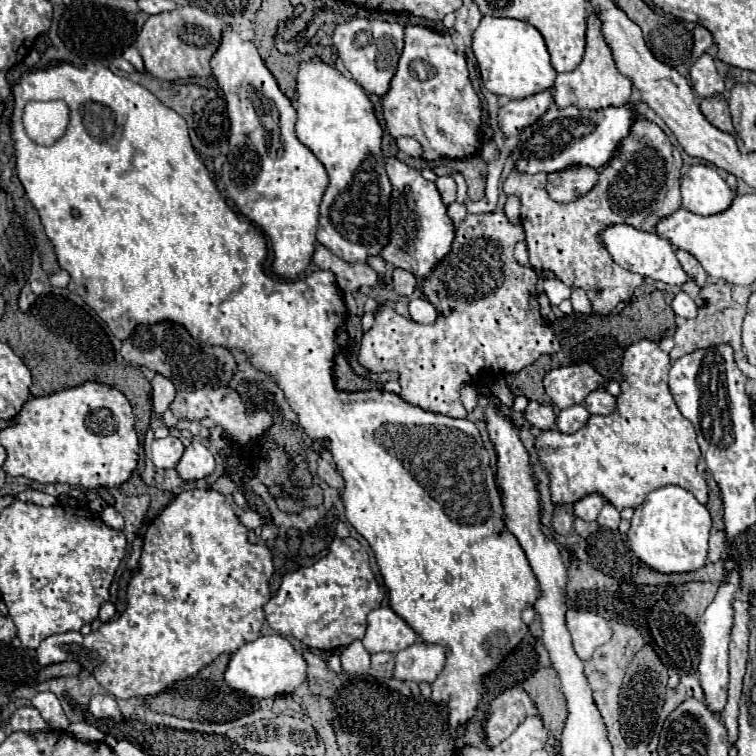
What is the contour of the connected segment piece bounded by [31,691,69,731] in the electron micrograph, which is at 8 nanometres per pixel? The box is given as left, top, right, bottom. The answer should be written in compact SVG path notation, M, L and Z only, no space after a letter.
M49 691L39 693L39 695L35 695L35 697L31 699L31 703L33 703L33 707L39 709L41 717L49 723L51 729L65 731L65 729L69 727L69 721L67 721L67 717L65 717L63 709L61 709L61 703L59 703L59 699L57 699L53 693L49 693Z

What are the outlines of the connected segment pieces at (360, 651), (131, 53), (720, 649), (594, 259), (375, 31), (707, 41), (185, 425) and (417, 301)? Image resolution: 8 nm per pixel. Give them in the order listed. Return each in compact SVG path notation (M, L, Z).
M353 641L349 647L341 651L341 663L345 673L369 673L369 651L361 641Z
M133 45L125 49L125 53L123 53L123 57L125 57L125 59L127 59L127 61L129 61L129 63L131 63L131 65L133 65L135 69L137 69L137 71L145 71L145 69L143 69L143 59L141 59L141 55L139 55L139 51L137 51L137 49L133 47Z
M729 561L727 567L731 569L731 573L719 585L717 597L707 607L707 611L703 613L701 623L699 623L701 637L703 637L701 661L699 661L699 683L701 683L701 689L705 693L705 705L707 705L707 709L711 713L717 713L717 715L725 709L725 701L727 701L727 685L729 685L727 645L729 645L729 629L733 625L733 607L731 607L731 601L739 593L739 573L735 571L735 561Z
M639 117L631 135L619 145L613 159L601 167L597 185L571 203L557 203L545 191L543 173L517 173L513 169L503 183L507 195L517 195L521 199L521 225L525 229L525 243L529 251L531 267L541 271L551 271L567 287L581 287L589 293L591 307L599 315L611 315L621 303L627 303L635 289L645 283L641 275L621 269L599 241L601 229L609 225L631 225L641 231L653 233L653 225L661 217L669 217L681 207L679 179L681 179L681 155L671 145L669 137L647 119Z
M351 19L349 23L337 25L333 35L333 45L337 55L343 59L347 71L353 79L367 91L379 97L389 93L393 73L397 71L397 61L403 49L403 27L399 23L373 21L373 19Z
M695 25L695 29L693 29L693 41L695 41L695 45L693 45L693 57L703 55L715 43L713 35L703 25Z
M180 420L176 427L180 430L188 430L194 437L210 440L210 432L198 421Z
M413 297L409 301L409 313L411 313L411 319L417 321L417 323L433 323L437 321L439 317L439 311L423 297Z

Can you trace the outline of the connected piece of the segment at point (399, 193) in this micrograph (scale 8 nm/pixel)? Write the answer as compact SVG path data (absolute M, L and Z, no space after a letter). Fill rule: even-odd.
M387 159L387 175L393 185L391 205L389 205L389 243L381 249L381 257L395 269L405 269L417 277L421 285L429 273L449 255L455 237L455 223L449 221L447 205L441 201L441 195L435 183L425 181L423 175L399 159Z

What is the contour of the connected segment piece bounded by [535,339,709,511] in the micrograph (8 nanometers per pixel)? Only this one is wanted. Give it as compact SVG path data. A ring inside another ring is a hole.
M643 339L639 343L633 343L625 355L621 373L625 375L625 381L621 383L623 393L617 397L617 409L607 415L593 415L589 423L579 429L573 435L565 435L557 429L547 429L537 437L537 451L541 457L541 463L545 465L549 479L551 479L551 499L555 505L563 503L575 503L581 497L589 493L603 495L611 505L615 505L619 511L625 507L639 507L645 497L665 485L679 485L691 491L699 503L707 505L709 491L703 475L697 471L697 459L701 457L695 427L689 419L681 415L677 409L673 395L667 385L667 373L671 369L671 359L661 347L649 339Z

